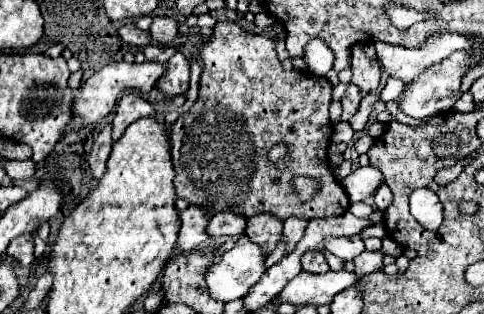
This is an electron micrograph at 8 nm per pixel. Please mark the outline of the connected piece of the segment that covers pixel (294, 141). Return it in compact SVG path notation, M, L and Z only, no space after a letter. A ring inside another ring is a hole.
M219 21L213 29L213 37L201 49L203 73L199 81L197 103L179 117L169 131L171 161L175 169L175 193L189 205L207 209L211 217L221 213L221 209L233 209L233 213L243 217L253 217L257 213L275 213L277 219L285 221L289 217L299 217L305 221L317 217L337 217L347 211L349 197L341 183L333 177L327 159L327 147L331 143L331 121L329 103L333 85L319 75L305 71L285 71L277 59L275 45L269 37L243 31L233 21ZM275 145L285 145L287 155L279 163L269 161L267 153ZM295 175L317 177L323 185L321 191L309 201L299 203L291 187Z

